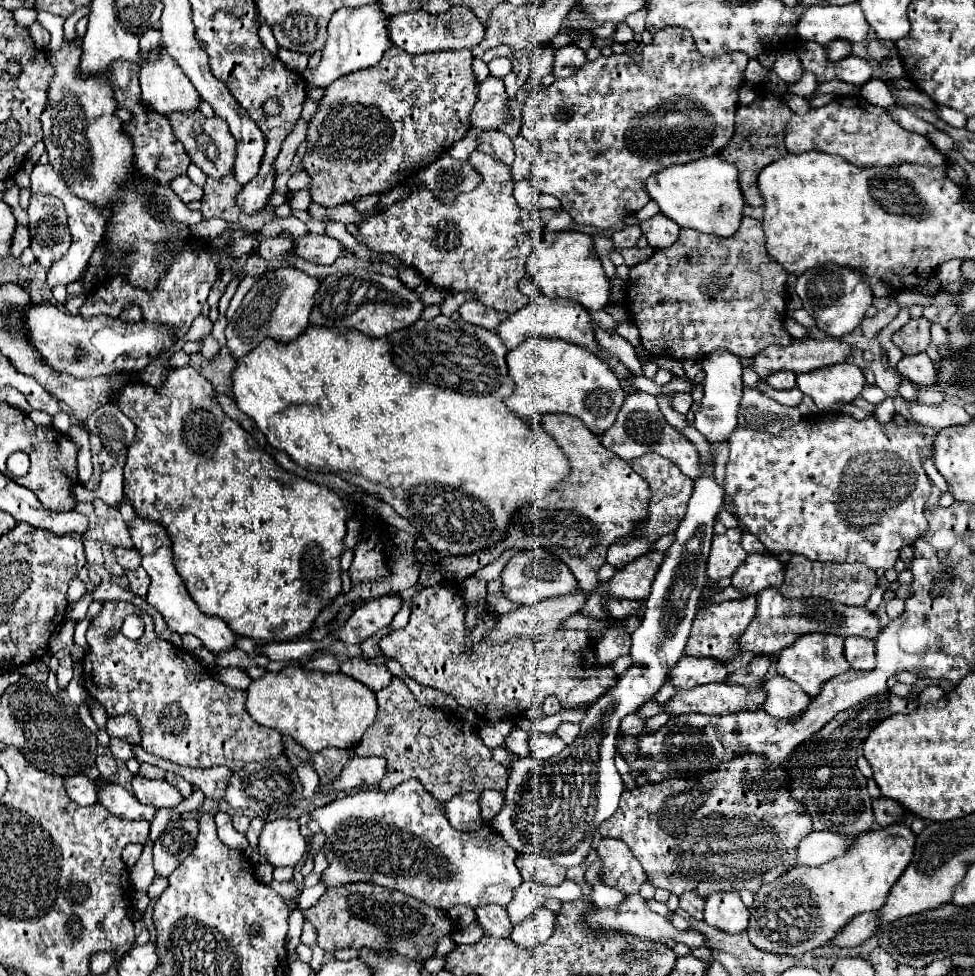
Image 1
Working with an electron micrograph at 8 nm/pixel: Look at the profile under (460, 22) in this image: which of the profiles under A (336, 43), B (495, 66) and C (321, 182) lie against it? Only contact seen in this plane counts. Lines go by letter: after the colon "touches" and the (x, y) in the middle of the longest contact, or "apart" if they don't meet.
A: touches (387, 32)
B: apart
C: touches (429, 51)

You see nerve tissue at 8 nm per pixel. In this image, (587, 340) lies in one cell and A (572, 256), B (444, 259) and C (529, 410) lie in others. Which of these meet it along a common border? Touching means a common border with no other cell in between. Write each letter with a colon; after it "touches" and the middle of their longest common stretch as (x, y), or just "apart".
A: touches (565, 297)
B: touches (520, 308)
C: touches (560, 339)

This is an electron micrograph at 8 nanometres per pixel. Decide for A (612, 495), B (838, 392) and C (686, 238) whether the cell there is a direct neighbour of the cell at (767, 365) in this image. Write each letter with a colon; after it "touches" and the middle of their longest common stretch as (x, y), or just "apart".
A: apart
B: touches (820, 367)
C: touches (771, 345)

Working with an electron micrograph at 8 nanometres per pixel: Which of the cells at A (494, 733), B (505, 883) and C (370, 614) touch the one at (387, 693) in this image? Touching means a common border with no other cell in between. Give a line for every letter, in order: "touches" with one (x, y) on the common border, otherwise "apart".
A: touches (482, 738)
B: touches (421, 784)
C: apart

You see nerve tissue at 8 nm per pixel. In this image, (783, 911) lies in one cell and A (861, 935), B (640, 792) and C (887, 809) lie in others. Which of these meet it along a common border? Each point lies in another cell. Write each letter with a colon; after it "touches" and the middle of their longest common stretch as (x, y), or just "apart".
A: touches (850, 921)
B: touches (774, 880)
C: touches (889, 825)

